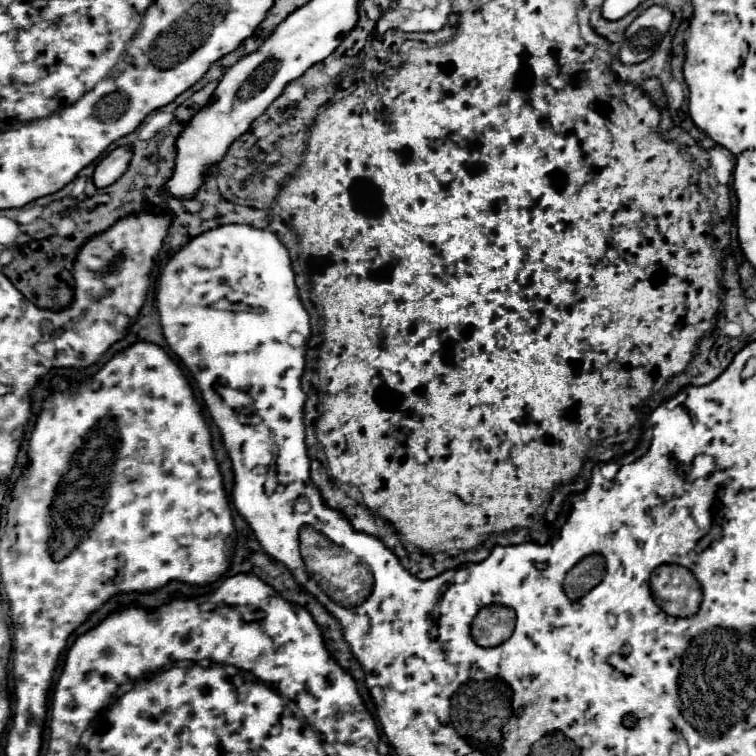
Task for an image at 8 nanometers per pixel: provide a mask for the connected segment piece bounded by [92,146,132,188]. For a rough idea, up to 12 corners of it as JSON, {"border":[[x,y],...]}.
{"border":[[132,148],[112,150],[94,172],[98,188],[116,182],[132,160]]}

